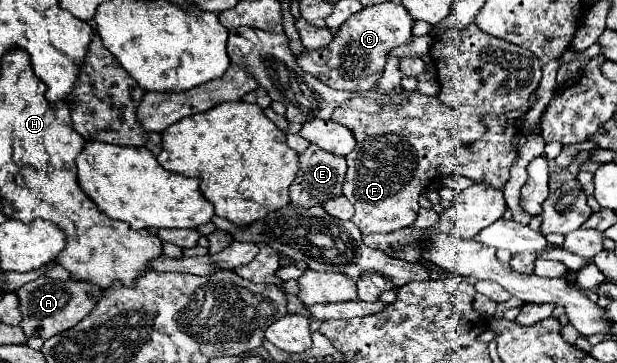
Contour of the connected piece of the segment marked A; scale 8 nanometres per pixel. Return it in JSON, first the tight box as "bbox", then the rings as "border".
{"bbox":[16,278,98,340],"border":[[[38,278],[28,284],[24,284],[20,290],[16,290],[16,296],[20,300],[20,312],[22,312],[22,322],[20,328],[24,330],[26,338],[42,338],[48,340],[72,326],[76,326],[84,316],[90,314],[94,308],[94,300],[86,296],[86,292],[98,292],[92,284],[88,282],[76,282],[76,280],[52,280],[52,278]]]}

